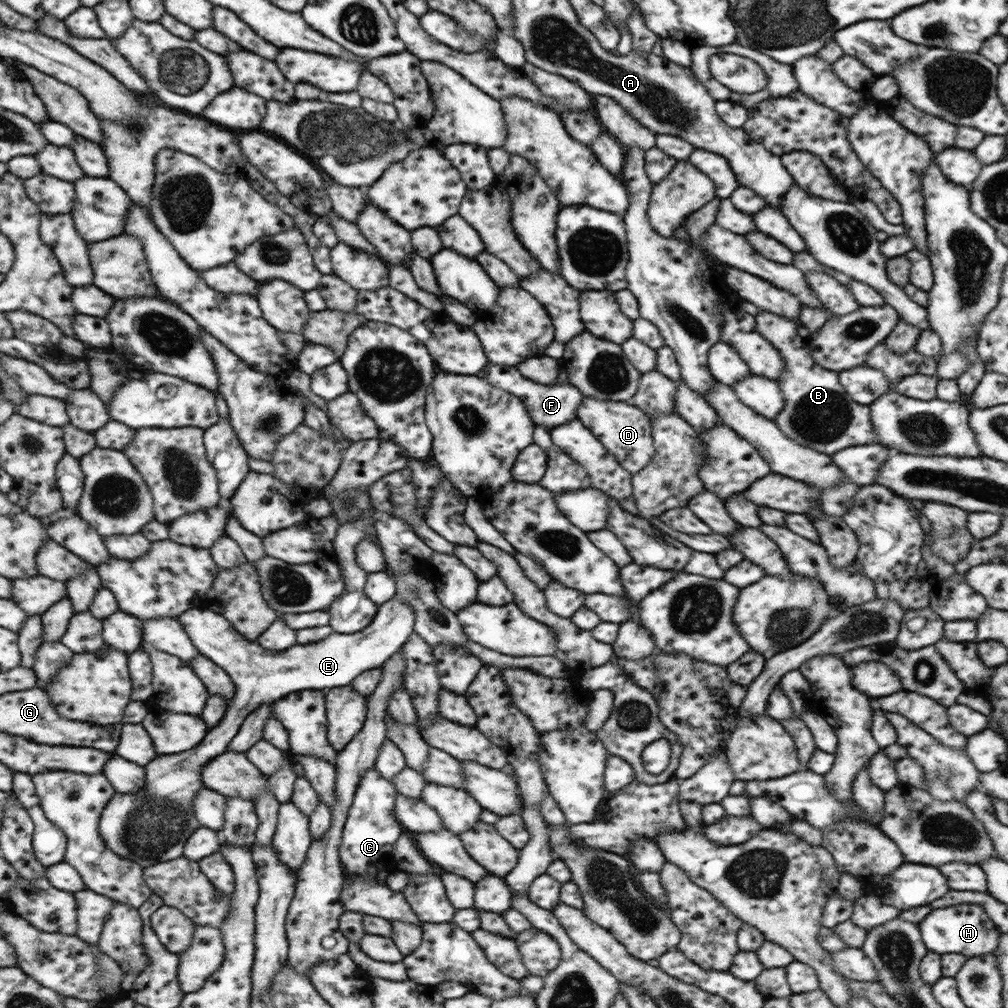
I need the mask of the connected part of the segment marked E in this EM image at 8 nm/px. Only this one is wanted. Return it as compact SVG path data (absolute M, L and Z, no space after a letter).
M394 596L384 604L379 605L373 622L356 634L333 632L318 642L296 644L284 651L273 652L264 649L257 641L251 641L242 636L242 633L239 633L234 624L226 620L225 616L208 610L205 605L187 610L176 618L180 621L186 634L200 654L206 659L212 660L214 664L227 672L228 677L234 682L237 695L234 696L234 700L227 707L225 718L222 718L222 722L216 728L209 730L202 743L194 747L193 750L180 752L179 754L158 755L145 767L147 770L147 782L144 784L144 789L140 789L138 793L123 794L115 792L113 799L102 811L99 831L102 832L102 838L106 840L107 847L112 849L118 856L136 861L144 869L184 856L184 848L189 836L197 828L201 827L193 807L194 796L198 796L202 788L206 788L201 779L201 770L205 767L206 762L211 761L215 756L221 755L227 750L234 736L237 736L246 717L254 713L260 705L282 699L292 692L327 691L335 687L344 687L351 684L361 675L361 672L382 667L386 660L389 660L394 653L400 651L402 645L414 633L413 626L415 623L413 608L407 602L403 602L403 600L399 600Z

